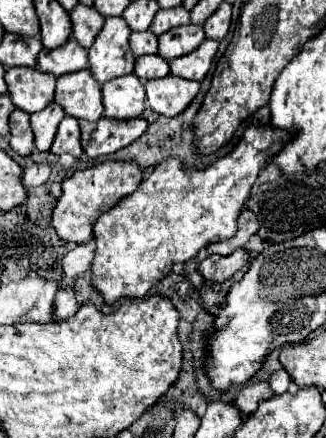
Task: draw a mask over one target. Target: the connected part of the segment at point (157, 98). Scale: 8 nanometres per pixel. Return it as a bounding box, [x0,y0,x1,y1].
[146,75,200,117]

